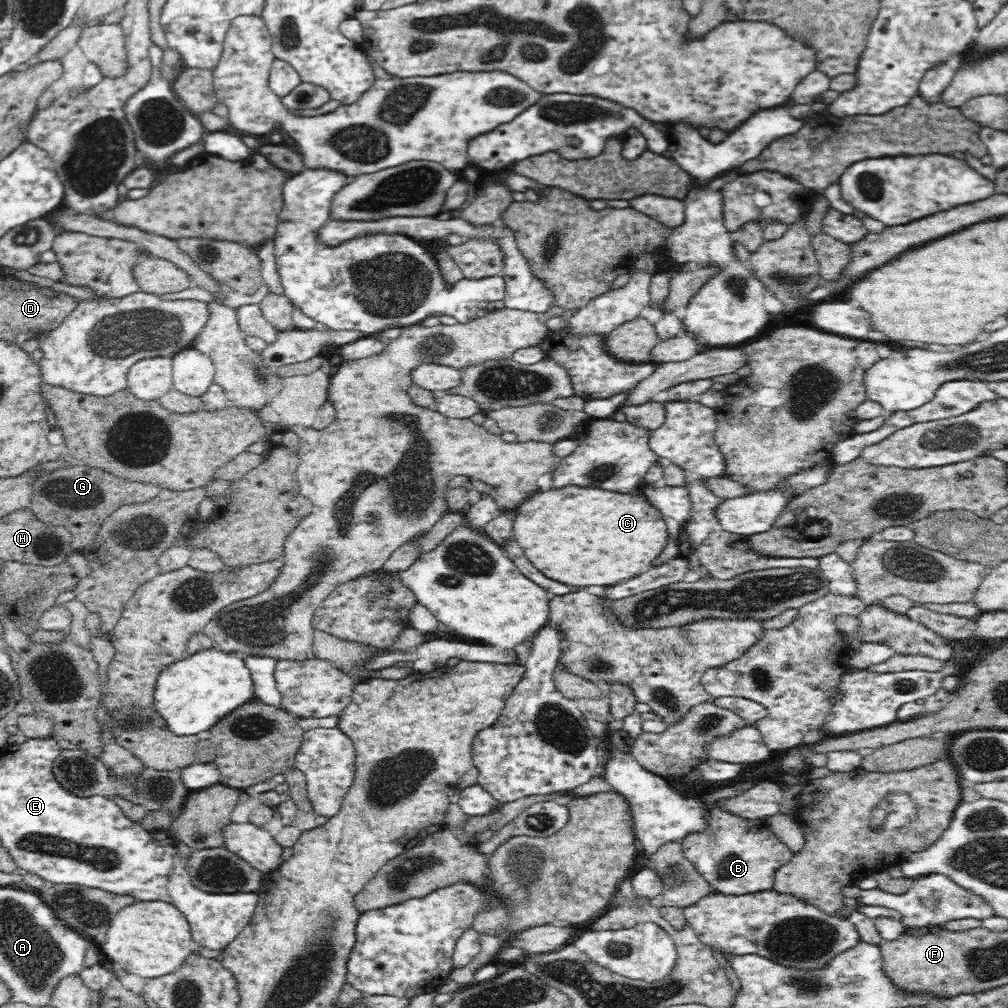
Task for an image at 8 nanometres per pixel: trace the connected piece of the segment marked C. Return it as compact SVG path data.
M566 486L562 490L538 491L516 508L513 538L524 548L532 564L552 580L581 588L622 584L652 568L652 560L670 540L662 513L648 504L641 494L614 493L597 487Z

